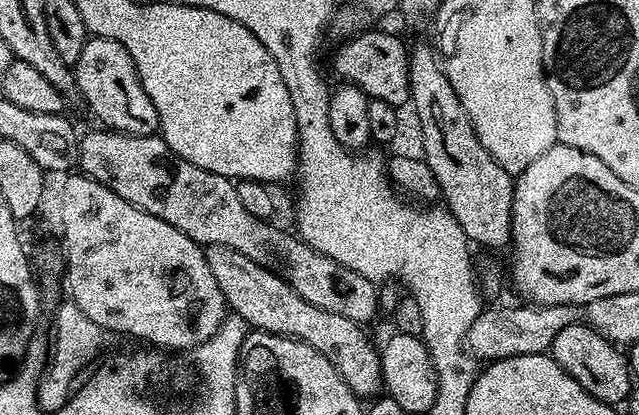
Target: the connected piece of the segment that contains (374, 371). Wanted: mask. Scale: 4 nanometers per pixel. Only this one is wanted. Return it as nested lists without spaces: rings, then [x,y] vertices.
[[[211,245],[204,252],[228,308],[246,326],[262,333],[306,341],[319,351],[319,355],[327,355],[327,359],[331,359],[335,371],[343,375],[347,387],[351,387],[358,399],[373,399],[382,392],[381,354],[378,346],[369,342],[362,326],[351,319],[343,319],[343,315],[331,315],[331,311],[323,311],[323,307],[307,303],[307,299],[300,297],[280,272],[247,259],[247,255],[239,255],[239,251],[231,251],[231,247]]]

